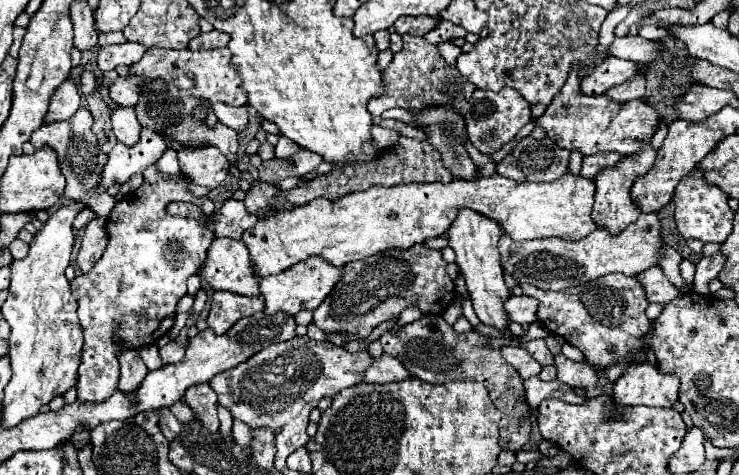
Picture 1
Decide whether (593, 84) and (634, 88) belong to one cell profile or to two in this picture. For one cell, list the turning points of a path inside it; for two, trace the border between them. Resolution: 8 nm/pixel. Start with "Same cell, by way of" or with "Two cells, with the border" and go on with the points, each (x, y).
Two cells, with the border (604, 95), (611, 88), (623, 84), (624, 81), (631, 80), (632, 77), (635, 77), (642, 71)

